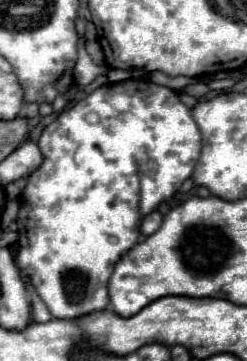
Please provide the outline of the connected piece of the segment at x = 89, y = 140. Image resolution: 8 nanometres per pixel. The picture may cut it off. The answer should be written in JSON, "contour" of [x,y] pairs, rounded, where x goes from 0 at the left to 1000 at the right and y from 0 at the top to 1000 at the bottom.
{"contour":[[[502,222],[478,233],[421,233],[405,244],[389,244],[372,260],[356,260],[340,277],[308,283],[308,294],[283,294],[267,305],[243,310],[243,321],[194,343],[154,388],[154,410],[170,421],[170,454],[113,488],[113,504],[81,537],[81,587],[65,604],[73,620],[73,704],[65,704],[65,737],[73,748],[121,770],[138,803],[154,809],[154,820],[178,831],[178,842],[194,848],[211,881],[316,881],[340,875],[356,864],[381,859],[421,859],[437,853],[437,776],[445,759],[462,748],[462,731],[486,720],[486,709],[526,693],[567,654],[567,560],[591,548],[591,571],[583,587],[607,587],[640,571],[632,543],[648,543],[648,560],[696,548],[696,537],[737,515],[737,504],[753,493],[769,493],[785,454],[810,432],[810,410],[818,410],[818,377],[802,366],[802,349],[785,343],[785,327],[769,321],[769,299],[753,288],[729,283],[721,260],[672,238],[640,238],[607,222]]]}

